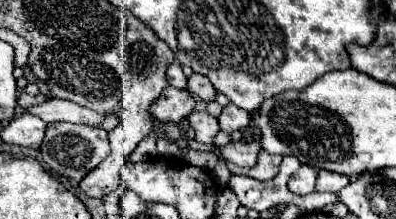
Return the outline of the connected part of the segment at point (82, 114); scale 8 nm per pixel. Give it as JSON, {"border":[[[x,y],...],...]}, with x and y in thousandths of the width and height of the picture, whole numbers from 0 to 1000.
{"border":[[[116,457],[111,475],[96,475],[96,484],[81,484],[71,493],[71,511],[101,530],[111,557],[187,557],[187,566],[217,566],[217,575],[242,575],[253,584],[268,521],[253,521],[253,511],[237,511],[237,502],[222,502],[222,493],[207,493],[177,457]]]}

